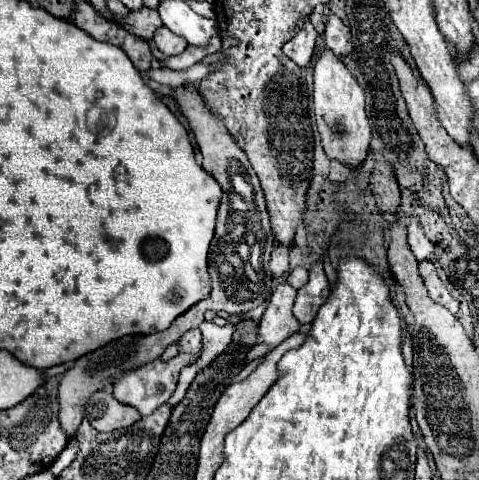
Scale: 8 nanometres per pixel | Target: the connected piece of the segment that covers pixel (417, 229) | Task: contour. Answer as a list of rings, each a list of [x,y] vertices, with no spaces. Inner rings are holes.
[[[410,216],[410,224],[408,224],[408,244],[410,244],[410,250],[414,252],[416,260],[426,260],[434,252],[432,242],[426,238],[424,228],[418,222],[416,216]]]

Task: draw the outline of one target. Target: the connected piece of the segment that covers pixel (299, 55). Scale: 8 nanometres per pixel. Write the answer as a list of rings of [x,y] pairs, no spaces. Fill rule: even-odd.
[[[310,20],[304,22],[302,30],[298,30],[298,34],[284,44],[284,54],[288,58],[292,58],[298,66],[306,66],[312,58],[312,52],[314,52],[314,44],[316,44],[316,30],[314,26],[310,24]]]

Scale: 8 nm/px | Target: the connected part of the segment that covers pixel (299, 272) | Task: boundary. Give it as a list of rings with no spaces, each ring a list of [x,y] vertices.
[[[294,268],[294,270],[288,274],[286,282],[288,282],[290,286],[294,286],[296,290],[302,288],[302,286],[308,282],[308,270],[306,270],[306,268]]]

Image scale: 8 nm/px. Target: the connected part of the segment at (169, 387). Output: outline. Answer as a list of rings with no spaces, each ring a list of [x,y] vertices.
[[[178,354],[176,358],[168,360],[168,362],[162,362],[162,360],[154,360],[134,372],[128,372],[126,376],[122,376],[118,382],[114,382],[114,398],[122,404],[128,404],[132,408],[136,408],[142,416],[148,416],[152,414],[158,406],[162,406],[170,396],[172,392],[176,390],[176,384],[178,384],[178,374],[184,366],[192,364],[194,358],[188,356],[188,354]]]

